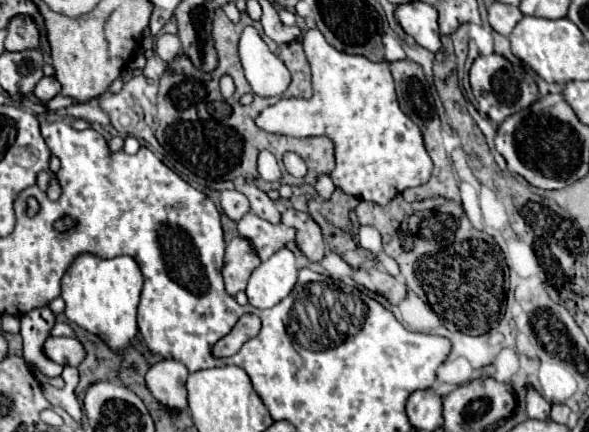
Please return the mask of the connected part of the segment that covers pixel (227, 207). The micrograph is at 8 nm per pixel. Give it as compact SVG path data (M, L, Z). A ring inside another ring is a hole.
M223 191L221 193L221 209L231 221L239 221L249 211L249 201L239 191Z

